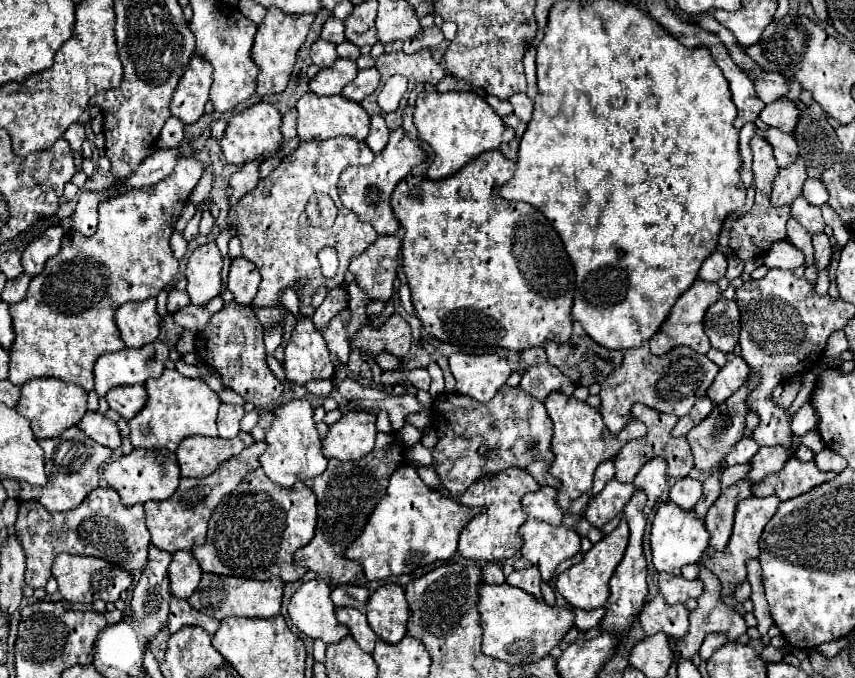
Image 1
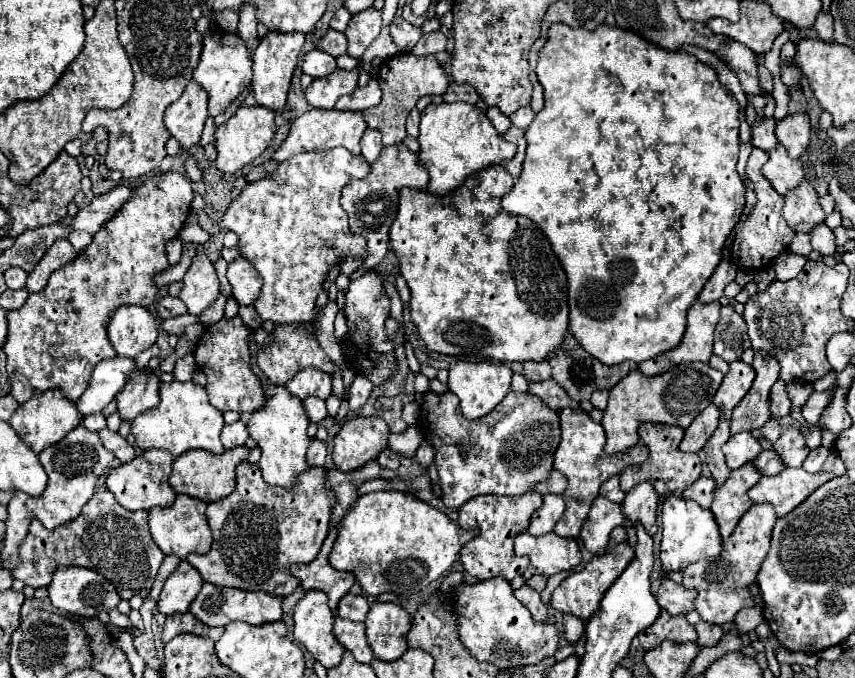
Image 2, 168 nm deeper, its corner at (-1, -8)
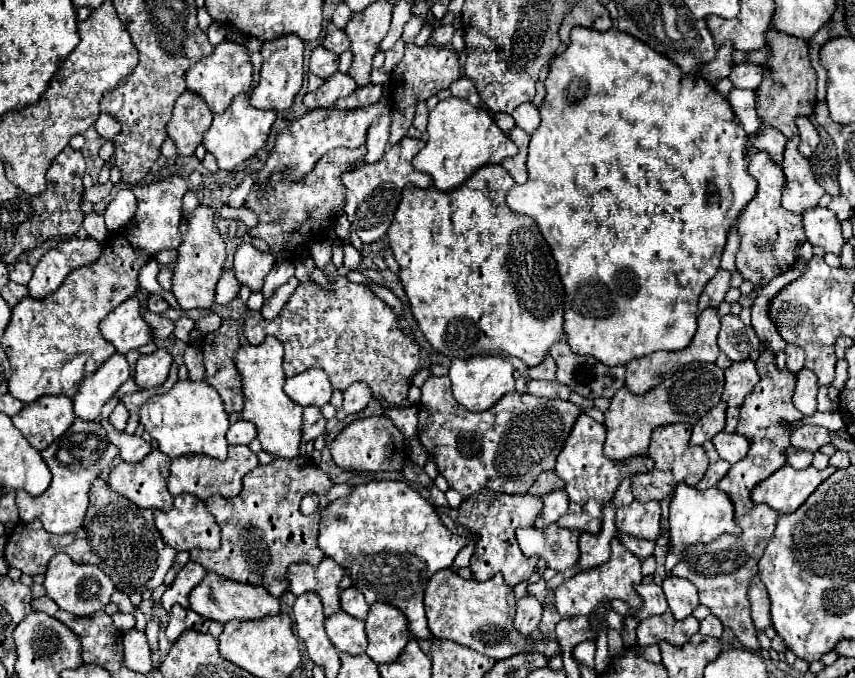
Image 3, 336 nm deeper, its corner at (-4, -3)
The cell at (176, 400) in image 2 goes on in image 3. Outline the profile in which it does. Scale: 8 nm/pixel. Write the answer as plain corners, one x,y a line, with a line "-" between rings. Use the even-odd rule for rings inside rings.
178,380
170,392
148,398
140,406
140,422
144,424
146,432
158,442
158,450
170,458
202,454
216,460
226,460
226,430
230,428
228,414
224,412
220,394
206,382

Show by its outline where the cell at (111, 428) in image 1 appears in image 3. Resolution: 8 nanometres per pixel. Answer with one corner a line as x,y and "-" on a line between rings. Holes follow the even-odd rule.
100,420
100,424
102,424
102,428
108,432
108,440
118,446
120,458
122,458
124,462
138,464
138,460
144,460
144,456
148,456
148,454
152,452
152,444
146,442
144,438
118,432
108,420

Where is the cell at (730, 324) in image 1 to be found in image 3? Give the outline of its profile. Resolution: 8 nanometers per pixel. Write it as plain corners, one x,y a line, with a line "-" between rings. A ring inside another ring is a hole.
726,314
722,318
722,330
718,334
718,346
732,362
748,360
750,354
758,350
758,344
760,344
760,340
758,340
756,332
750,326
746,326
740,320
740,316

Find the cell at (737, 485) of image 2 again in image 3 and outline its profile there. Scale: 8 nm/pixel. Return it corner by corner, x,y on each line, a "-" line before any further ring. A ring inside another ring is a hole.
762,352
760,358
756,360
756,368
760,374
760,382
756,384
754,392
746,398
742,410
740,410
740,420
736,426
738,434
744,434
750,442
750,450
746,454
746,458
742,458
740,462
736,462
728,474
718,482
718,488
724,490
736,508
736,518
744,516
754,504
750,500
750,492
752,488
766,480
768,476
772,476
780,466
786,464
786,450
792,446
790,444
790,426
794,422
800,422
804,418
802,412
798,412
792,404
792,394
794,394
794,384
796,384
796,374
792,374
790,370
778,370
772,352

